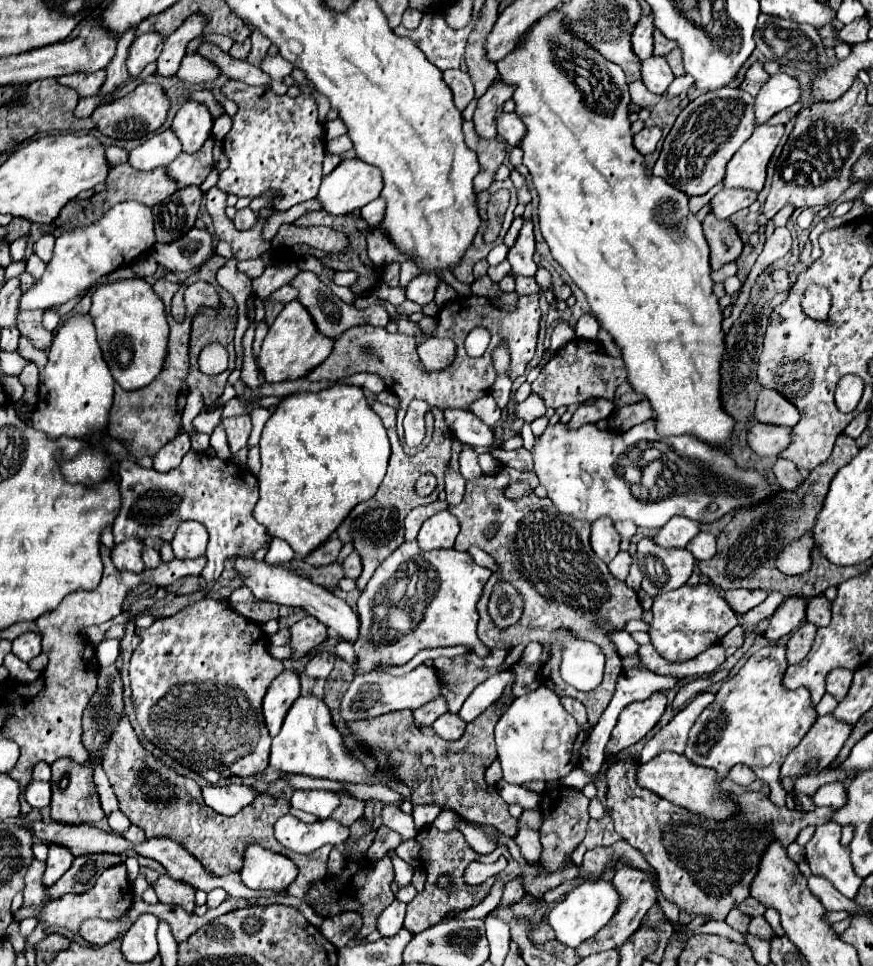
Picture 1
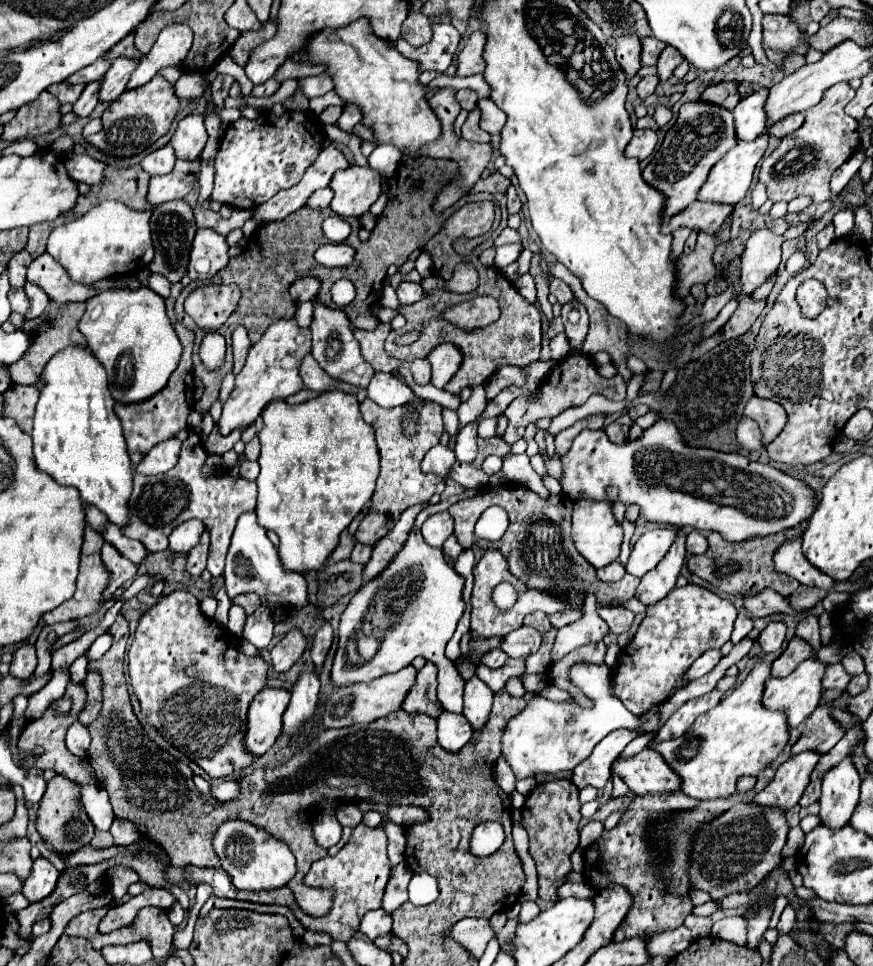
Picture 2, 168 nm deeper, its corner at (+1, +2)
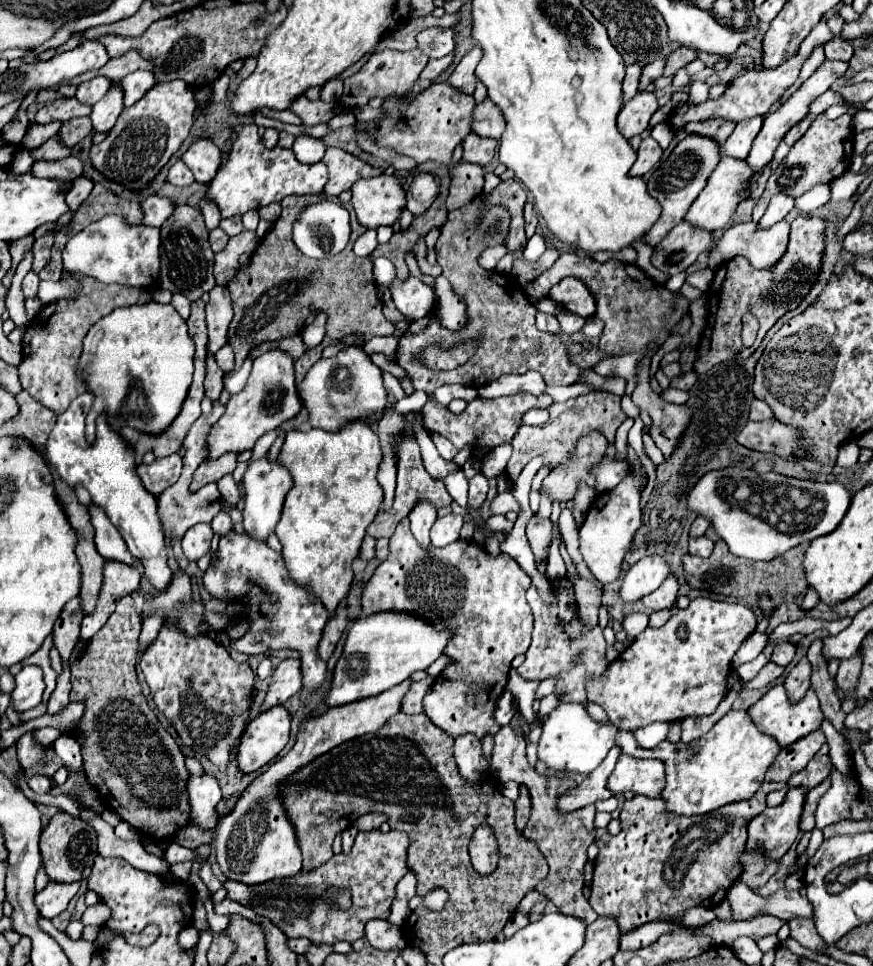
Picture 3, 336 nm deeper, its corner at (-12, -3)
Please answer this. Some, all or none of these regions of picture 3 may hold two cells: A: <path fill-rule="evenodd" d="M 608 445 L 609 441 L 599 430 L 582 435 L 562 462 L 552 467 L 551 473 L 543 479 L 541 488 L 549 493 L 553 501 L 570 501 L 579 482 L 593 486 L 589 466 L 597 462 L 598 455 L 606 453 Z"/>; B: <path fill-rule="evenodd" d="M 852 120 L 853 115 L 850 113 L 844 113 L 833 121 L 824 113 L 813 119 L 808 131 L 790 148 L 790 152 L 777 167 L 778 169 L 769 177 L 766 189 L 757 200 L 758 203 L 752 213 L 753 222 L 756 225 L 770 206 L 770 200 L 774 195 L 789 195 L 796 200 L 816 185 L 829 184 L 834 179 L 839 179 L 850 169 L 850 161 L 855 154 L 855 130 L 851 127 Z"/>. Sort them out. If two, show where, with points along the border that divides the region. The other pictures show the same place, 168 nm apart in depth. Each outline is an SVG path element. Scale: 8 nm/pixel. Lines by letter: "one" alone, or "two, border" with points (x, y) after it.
A: one
B: one

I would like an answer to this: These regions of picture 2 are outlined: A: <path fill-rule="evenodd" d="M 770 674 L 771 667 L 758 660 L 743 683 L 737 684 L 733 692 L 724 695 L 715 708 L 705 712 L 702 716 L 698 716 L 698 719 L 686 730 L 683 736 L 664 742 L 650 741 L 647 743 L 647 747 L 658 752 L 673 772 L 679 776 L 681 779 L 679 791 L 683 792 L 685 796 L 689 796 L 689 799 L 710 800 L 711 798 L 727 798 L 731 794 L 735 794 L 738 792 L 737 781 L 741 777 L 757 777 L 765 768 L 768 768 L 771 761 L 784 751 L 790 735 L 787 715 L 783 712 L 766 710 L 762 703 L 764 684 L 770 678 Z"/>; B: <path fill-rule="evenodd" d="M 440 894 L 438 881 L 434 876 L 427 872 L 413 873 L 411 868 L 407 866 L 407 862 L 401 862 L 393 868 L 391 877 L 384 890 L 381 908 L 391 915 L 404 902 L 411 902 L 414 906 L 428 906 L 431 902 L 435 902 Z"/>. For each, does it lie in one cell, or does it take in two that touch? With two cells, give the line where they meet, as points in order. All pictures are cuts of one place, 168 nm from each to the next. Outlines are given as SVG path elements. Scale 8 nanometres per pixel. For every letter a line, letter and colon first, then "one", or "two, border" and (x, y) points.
A: one
B: two, border (414, 873), (407, 885), (408, 900)

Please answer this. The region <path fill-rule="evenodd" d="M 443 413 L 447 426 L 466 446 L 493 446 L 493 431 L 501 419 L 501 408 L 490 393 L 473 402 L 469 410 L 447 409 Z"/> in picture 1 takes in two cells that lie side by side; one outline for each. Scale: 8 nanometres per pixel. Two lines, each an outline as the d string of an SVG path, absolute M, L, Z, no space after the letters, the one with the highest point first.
M490 393L473 402L471 407L469 407L469 412L473 412L477 418L480 418L482 422L493 428L496 427L496 424L501 419L501 408L498 407L498 404L496 404L495 399Z
M447 409L443 410L445 423L453 430L466 446L481 446L490 448L494 444L494 428L486 425L469 410Z

